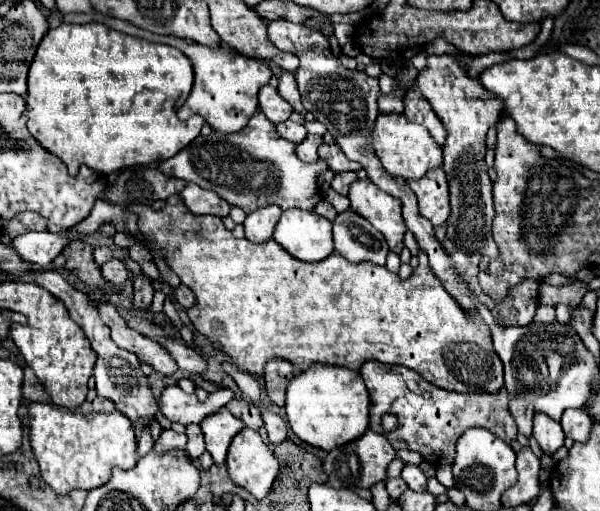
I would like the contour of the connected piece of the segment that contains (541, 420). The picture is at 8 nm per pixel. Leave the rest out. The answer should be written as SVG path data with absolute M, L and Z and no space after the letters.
M537 412L533 418L533 436L545 454L553 454L555 450L559 450L565 440L561 424L551 420L543 412Z

